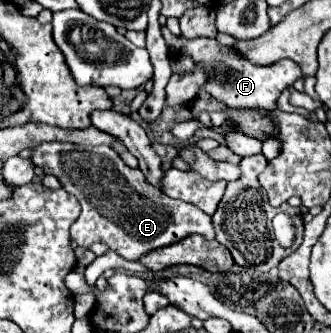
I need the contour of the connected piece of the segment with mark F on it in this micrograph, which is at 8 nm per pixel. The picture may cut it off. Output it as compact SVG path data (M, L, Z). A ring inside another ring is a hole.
M162 27L164 41L168 45L168 51L172 57L190 55L196 65L212 65L212 77L208 77L208 85L204 89L218 101L224 101L228 107L262 107L262 109L276 109L276 99L280 93L294 85L298 77L302 77L300 67L294 61L276 61L276 65L252 65L250 61L244 61L244 57L236 57L232 53L232 47L220 45L216 39L210 37L198 37L198 39L186 39L176 37L168 31L168 27Z

